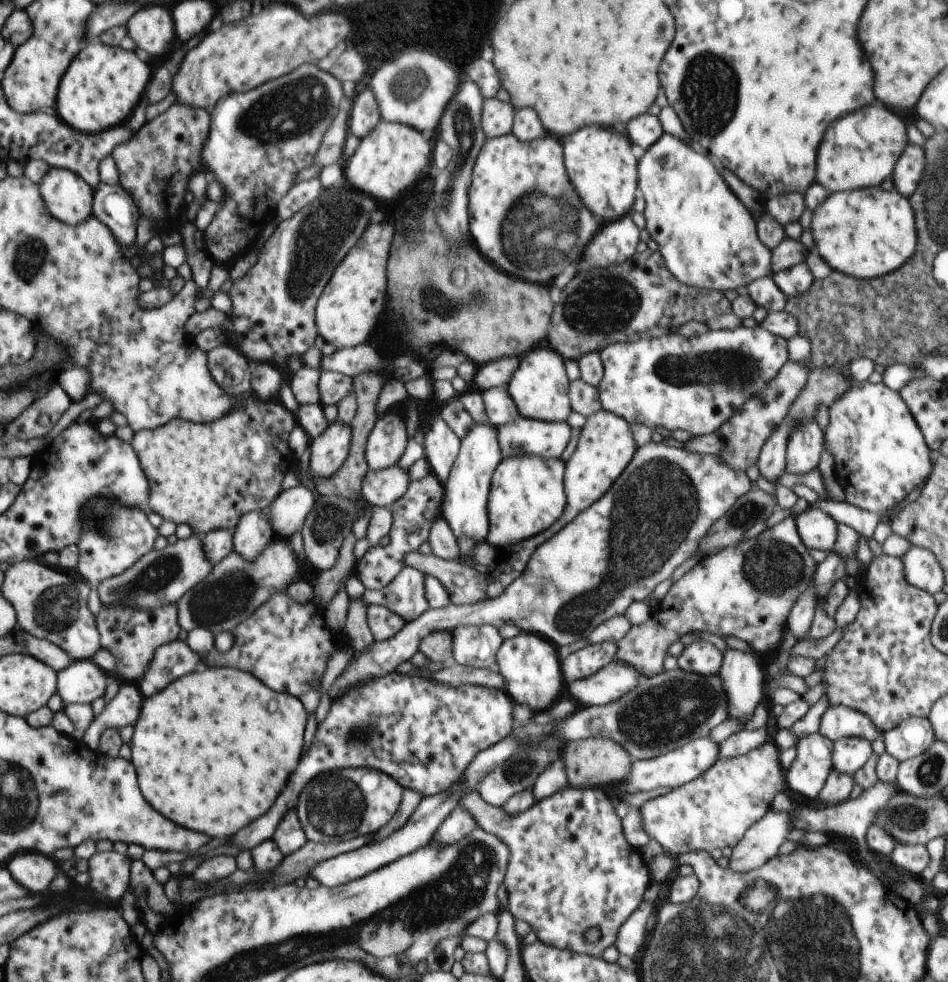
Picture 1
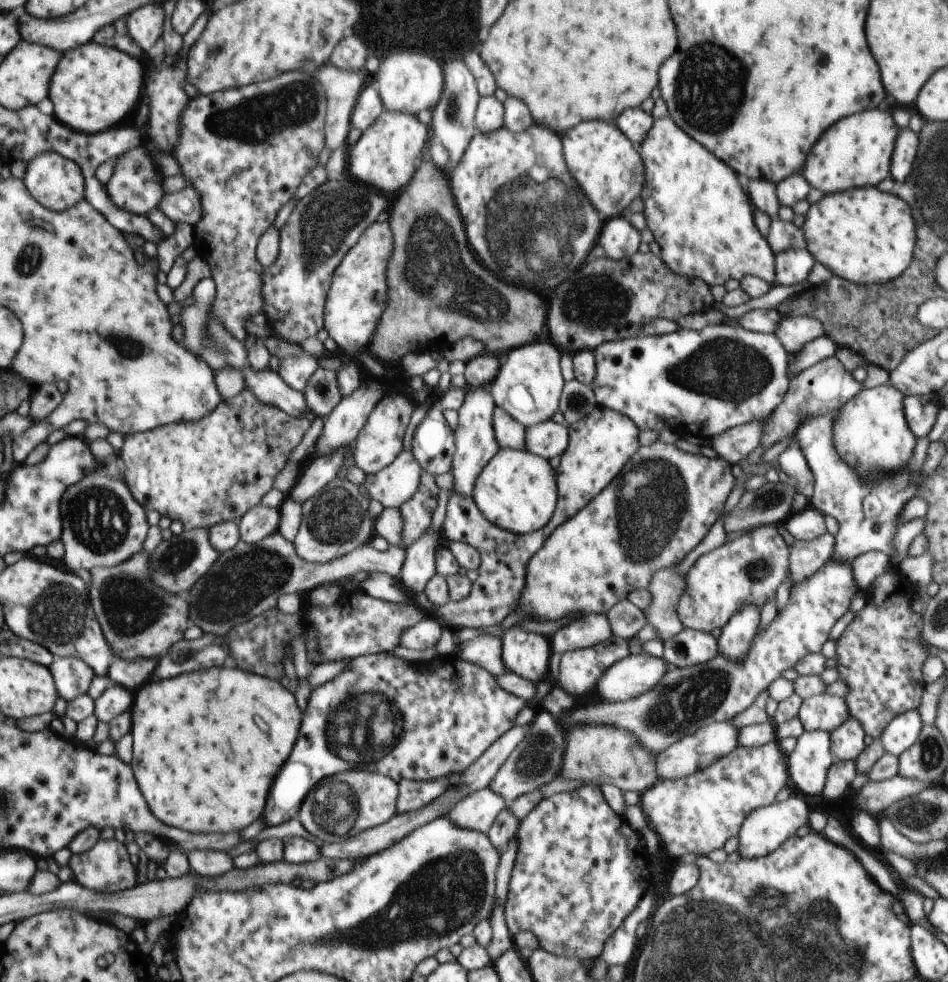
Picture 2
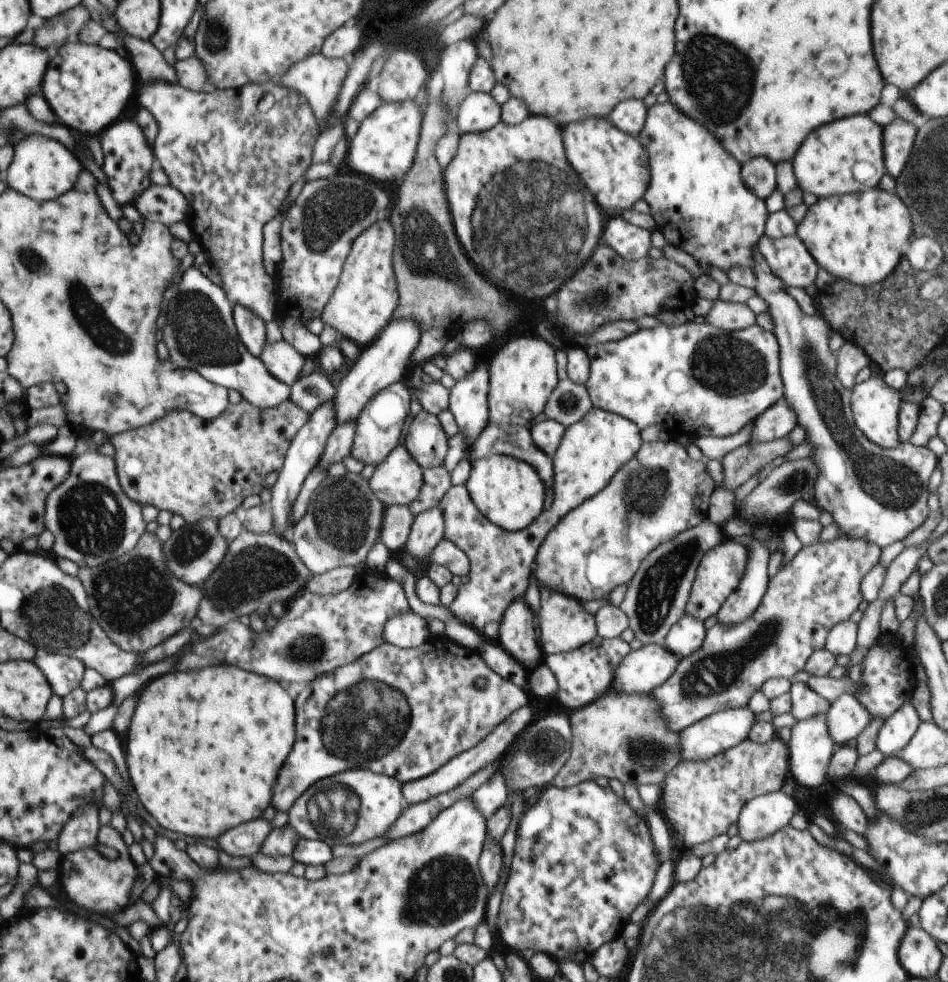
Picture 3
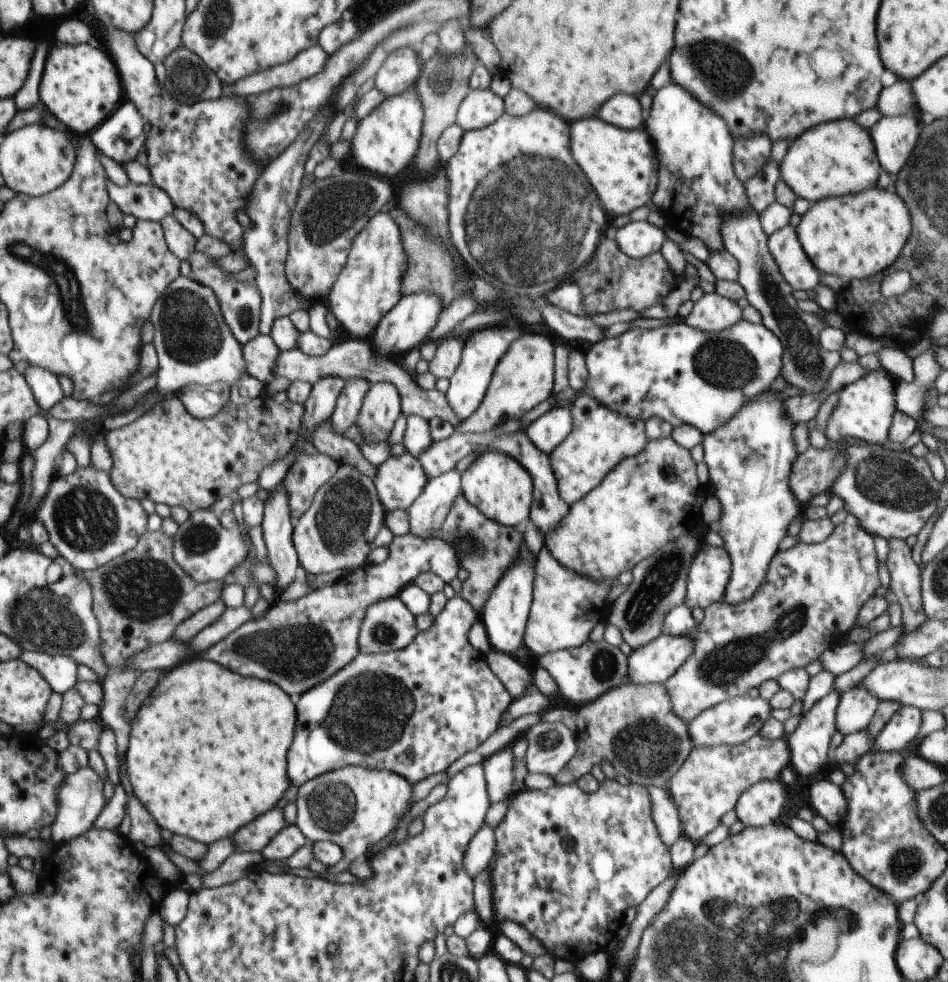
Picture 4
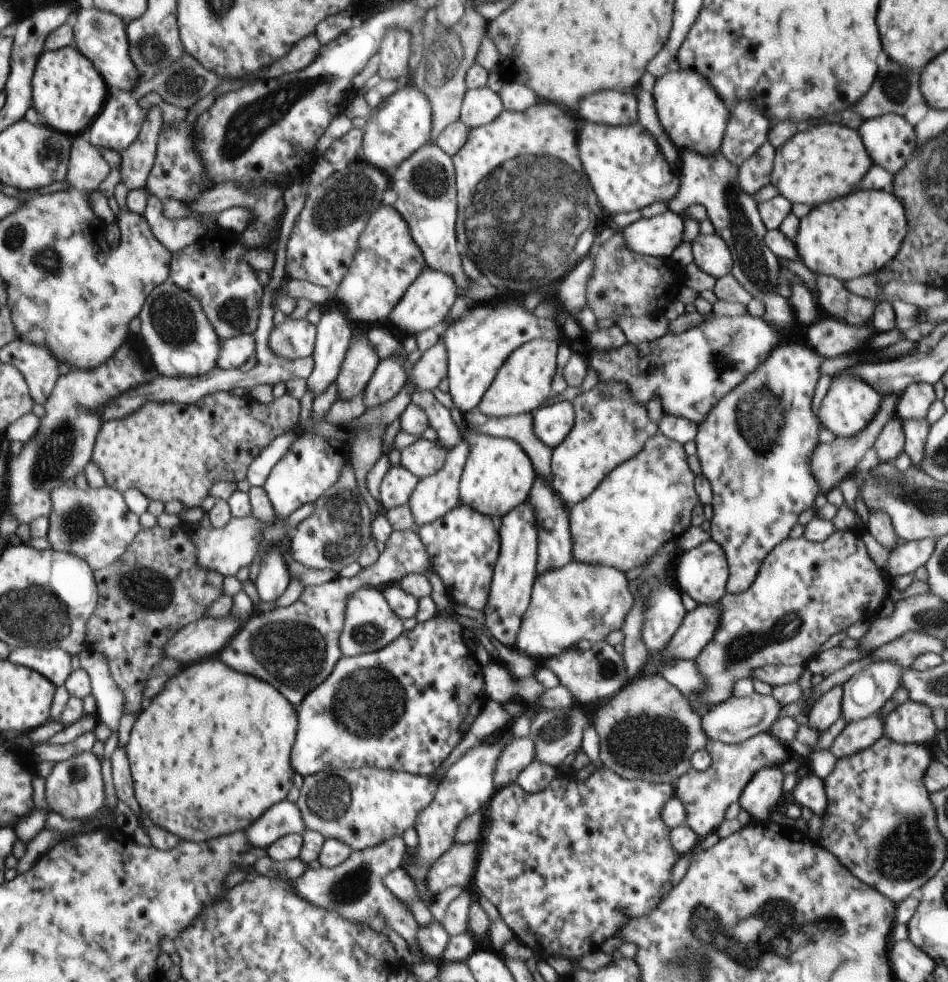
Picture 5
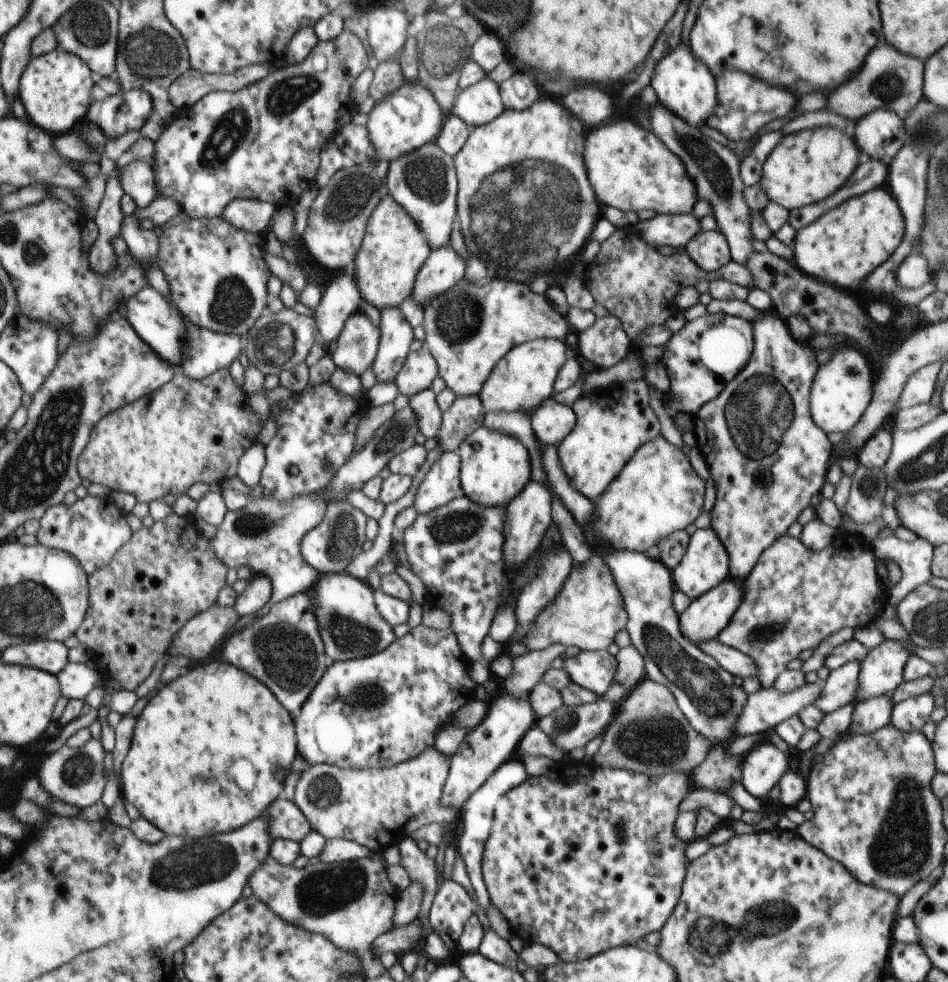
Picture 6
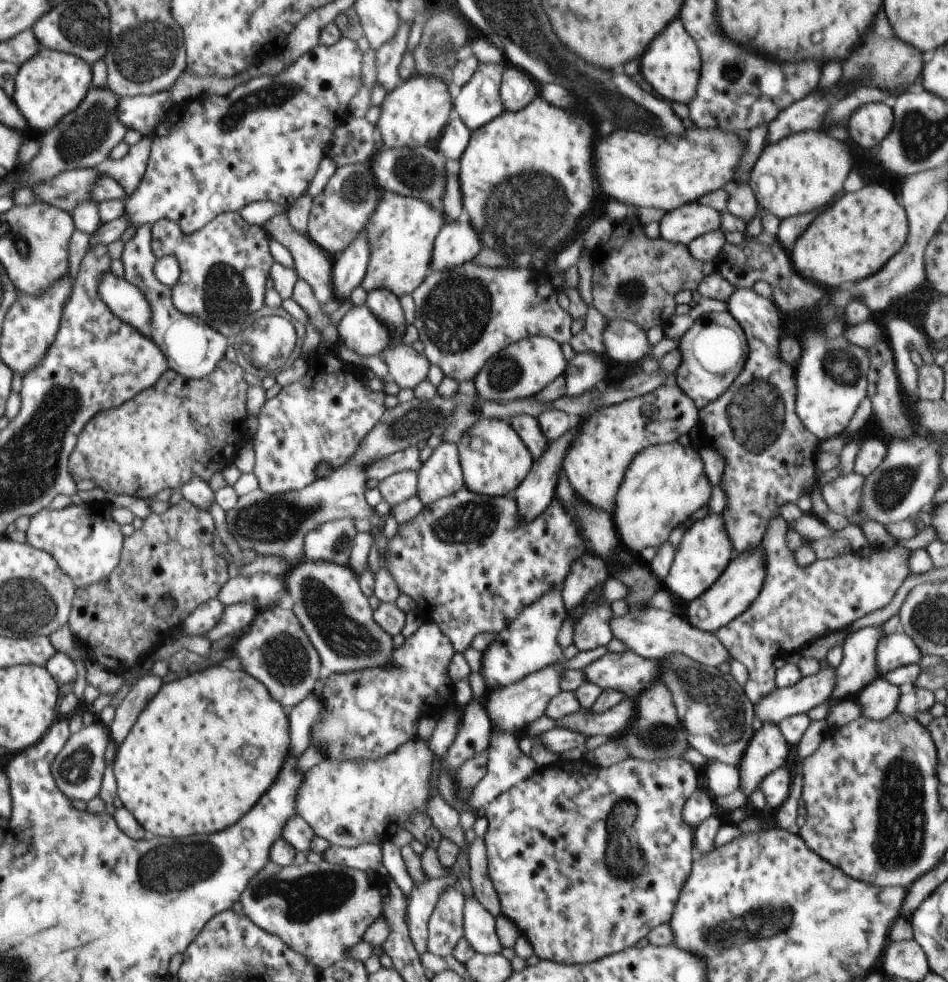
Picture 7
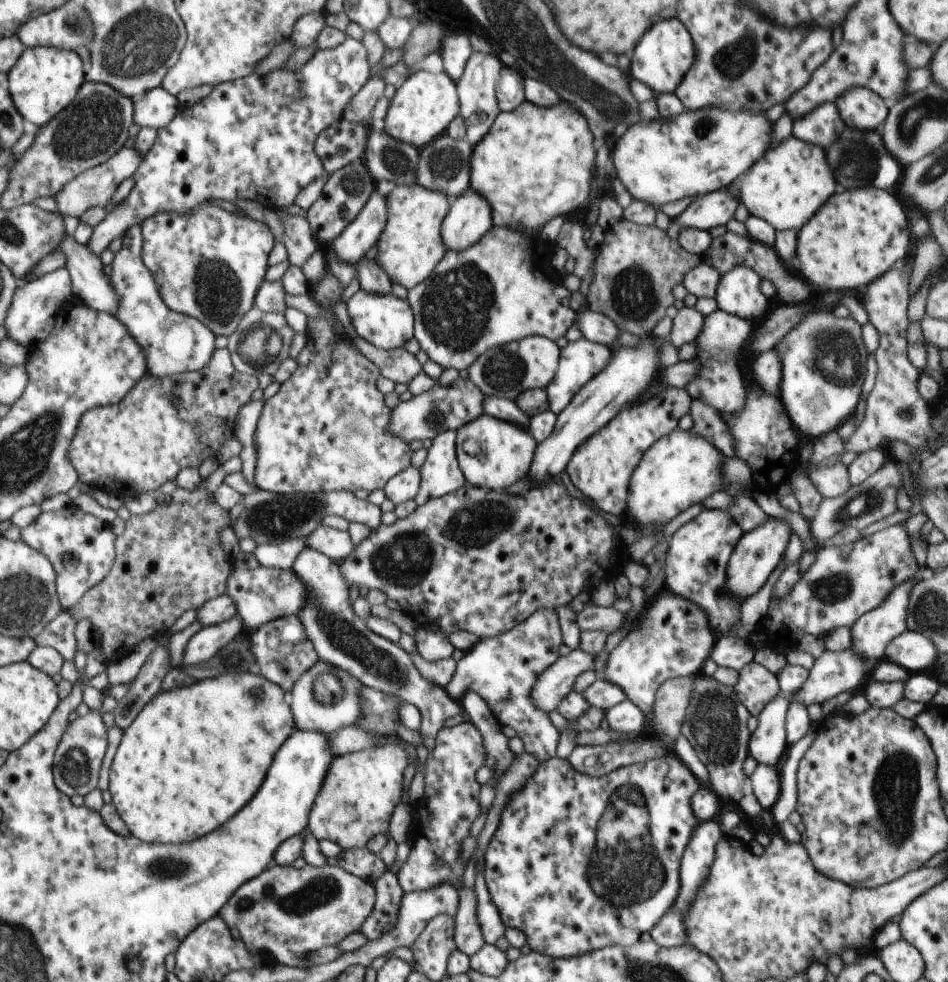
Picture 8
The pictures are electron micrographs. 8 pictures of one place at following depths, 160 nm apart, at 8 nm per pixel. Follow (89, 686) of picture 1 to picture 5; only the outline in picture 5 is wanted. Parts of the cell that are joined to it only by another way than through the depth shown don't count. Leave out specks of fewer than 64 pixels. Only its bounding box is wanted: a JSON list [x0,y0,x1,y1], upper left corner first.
[7,647,72,687]

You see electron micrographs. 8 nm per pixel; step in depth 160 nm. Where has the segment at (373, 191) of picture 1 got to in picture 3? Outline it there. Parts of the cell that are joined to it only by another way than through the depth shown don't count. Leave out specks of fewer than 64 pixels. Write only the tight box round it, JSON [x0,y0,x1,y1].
[346,101,423,182]

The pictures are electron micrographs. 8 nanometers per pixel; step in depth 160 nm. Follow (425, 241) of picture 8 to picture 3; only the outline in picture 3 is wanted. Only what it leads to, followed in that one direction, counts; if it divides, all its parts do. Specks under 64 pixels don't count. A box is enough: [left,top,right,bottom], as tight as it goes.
[321,221,399,348]

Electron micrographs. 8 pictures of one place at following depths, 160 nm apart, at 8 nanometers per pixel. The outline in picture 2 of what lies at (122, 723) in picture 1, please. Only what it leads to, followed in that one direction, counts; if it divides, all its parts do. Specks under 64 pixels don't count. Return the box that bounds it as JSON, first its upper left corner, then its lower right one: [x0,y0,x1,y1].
[94,683,133,723]

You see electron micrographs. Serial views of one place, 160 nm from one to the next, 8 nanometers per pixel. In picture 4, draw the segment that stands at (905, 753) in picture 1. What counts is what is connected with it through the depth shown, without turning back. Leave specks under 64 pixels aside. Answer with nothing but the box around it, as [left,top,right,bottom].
[873,705,921,753]

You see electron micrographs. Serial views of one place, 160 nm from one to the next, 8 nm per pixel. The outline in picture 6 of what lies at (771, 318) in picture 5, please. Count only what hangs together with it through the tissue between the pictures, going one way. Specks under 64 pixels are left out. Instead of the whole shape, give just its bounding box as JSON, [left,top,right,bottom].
[635,102,755,265]

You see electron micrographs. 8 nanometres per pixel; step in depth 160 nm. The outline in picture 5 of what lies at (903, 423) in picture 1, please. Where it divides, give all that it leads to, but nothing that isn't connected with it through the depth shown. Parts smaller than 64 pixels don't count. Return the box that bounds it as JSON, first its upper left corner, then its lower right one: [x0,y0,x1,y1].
[818,374,881,438]

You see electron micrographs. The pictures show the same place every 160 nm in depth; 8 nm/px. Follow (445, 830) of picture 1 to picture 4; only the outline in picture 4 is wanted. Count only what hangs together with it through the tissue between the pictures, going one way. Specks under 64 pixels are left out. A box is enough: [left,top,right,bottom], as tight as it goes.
[482,746,514,804]

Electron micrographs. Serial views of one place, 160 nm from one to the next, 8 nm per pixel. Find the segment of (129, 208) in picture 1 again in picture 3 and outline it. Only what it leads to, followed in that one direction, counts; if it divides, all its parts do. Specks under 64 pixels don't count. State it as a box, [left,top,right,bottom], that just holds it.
[98,118,156,205]

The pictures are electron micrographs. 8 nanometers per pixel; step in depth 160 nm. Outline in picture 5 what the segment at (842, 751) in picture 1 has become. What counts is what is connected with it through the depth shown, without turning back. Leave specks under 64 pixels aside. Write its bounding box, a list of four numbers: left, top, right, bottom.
[841,661,903,724]

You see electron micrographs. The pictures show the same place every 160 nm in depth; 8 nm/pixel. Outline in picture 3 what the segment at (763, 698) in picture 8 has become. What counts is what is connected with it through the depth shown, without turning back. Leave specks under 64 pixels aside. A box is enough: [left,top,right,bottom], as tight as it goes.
[651,535,881,733]

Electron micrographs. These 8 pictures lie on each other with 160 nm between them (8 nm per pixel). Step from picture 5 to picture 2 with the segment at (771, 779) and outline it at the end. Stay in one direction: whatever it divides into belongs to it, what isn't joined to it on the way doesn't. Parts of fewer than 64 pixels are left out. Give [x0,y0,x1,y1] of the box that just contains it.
[738,797,809,859]

